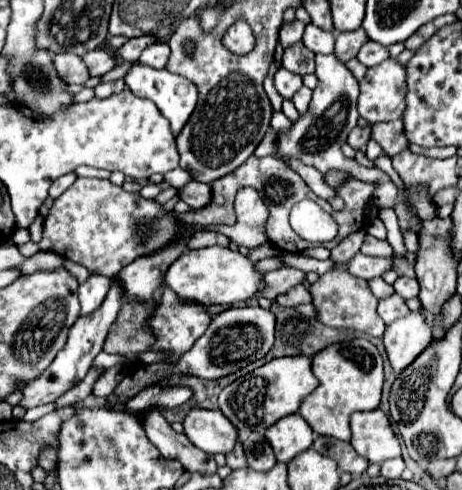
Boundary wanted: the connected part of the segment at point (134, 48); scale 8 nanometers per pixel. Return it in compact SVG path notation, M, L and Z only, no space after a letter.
M142 36L142 38L132 38L132 40L128 40L118 52L120 52L120 56L124 58L124 60L128 60L128 62L138 62L138 58L140 58L140 52L146 48L146 46L150 46L150 44L156 44L158 42L158 38L156 36Z

